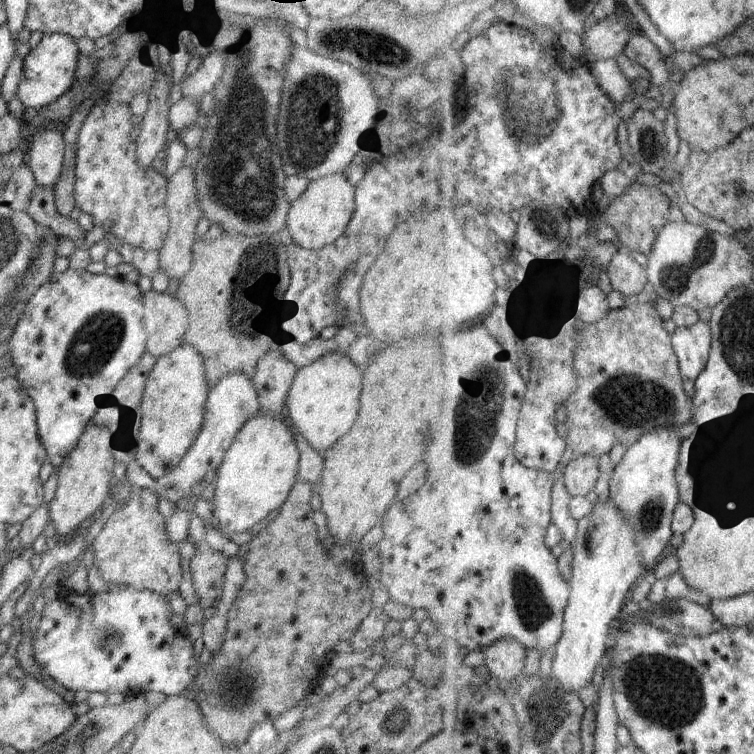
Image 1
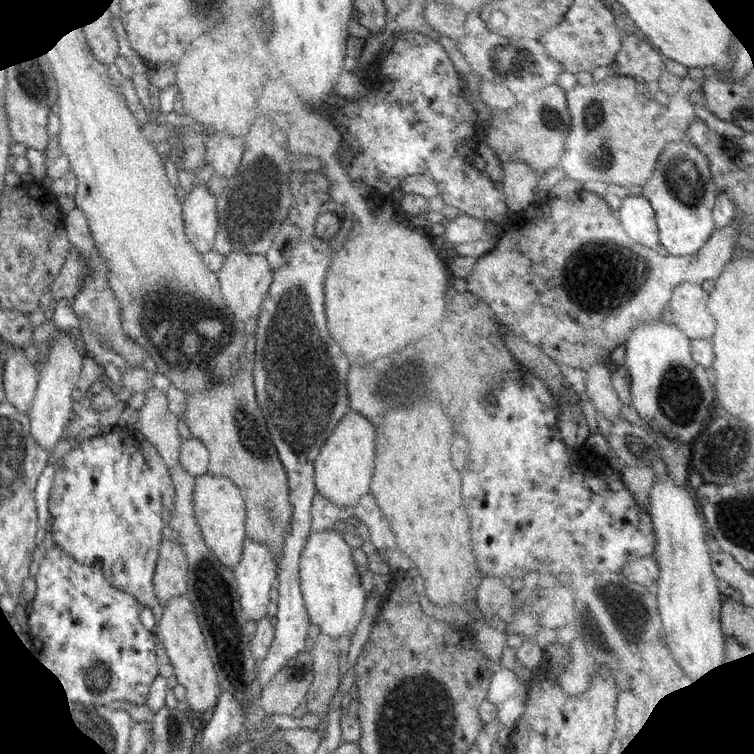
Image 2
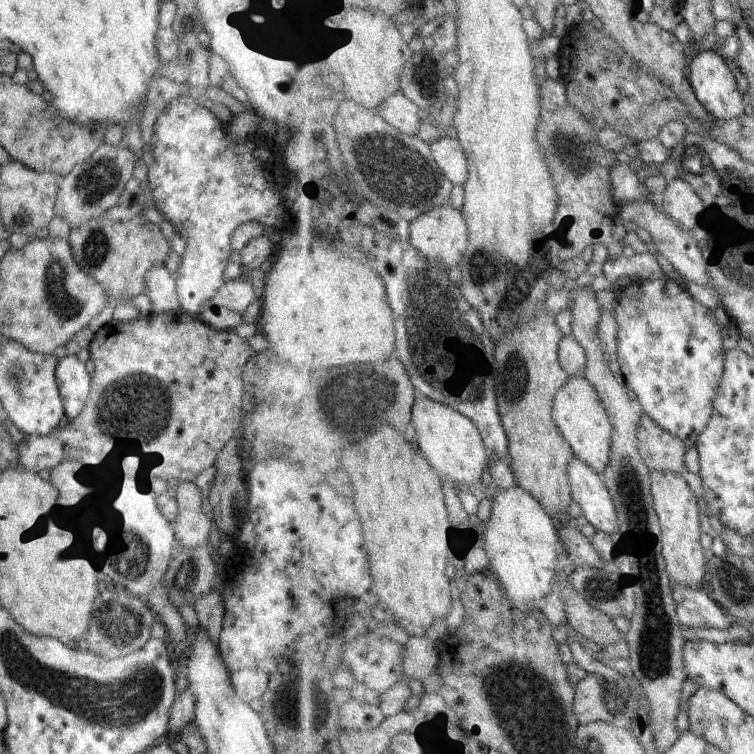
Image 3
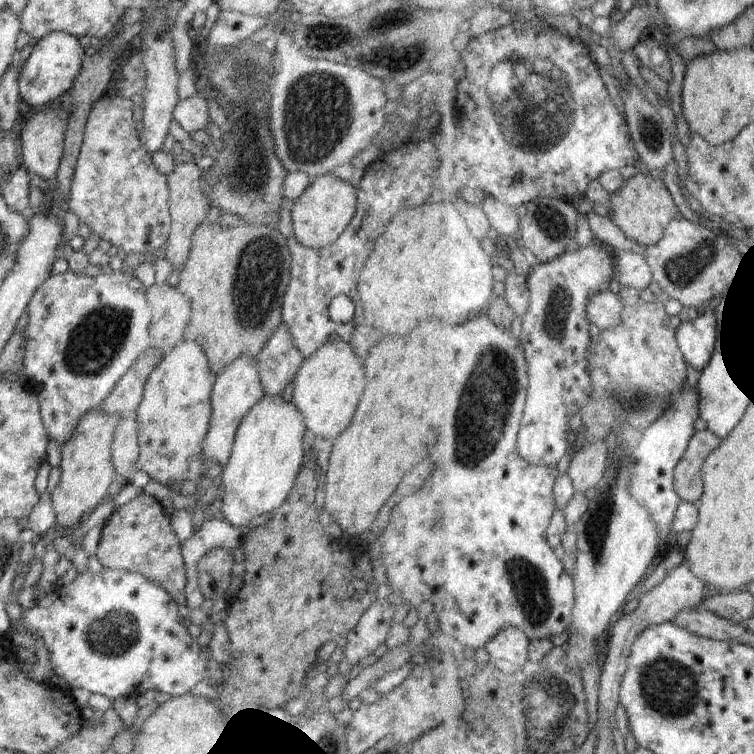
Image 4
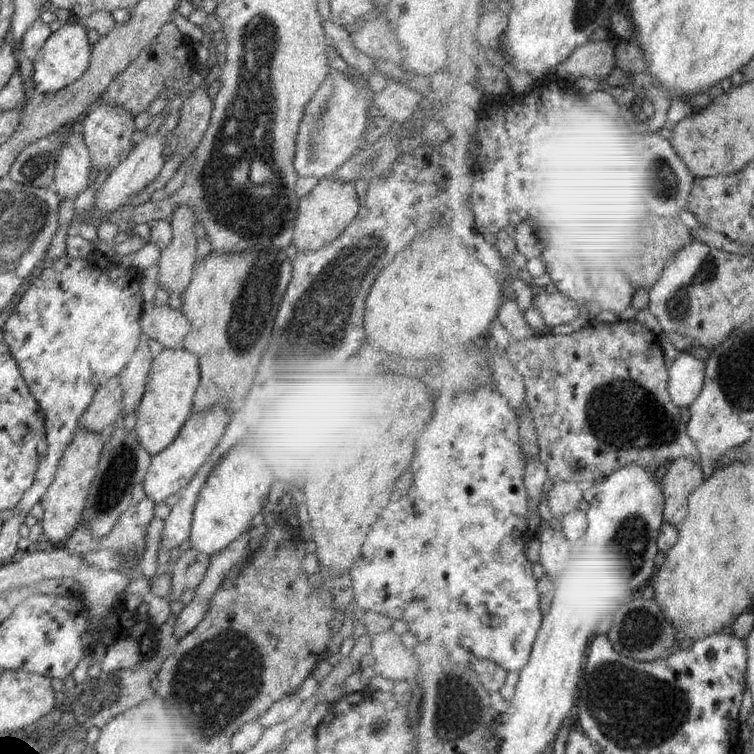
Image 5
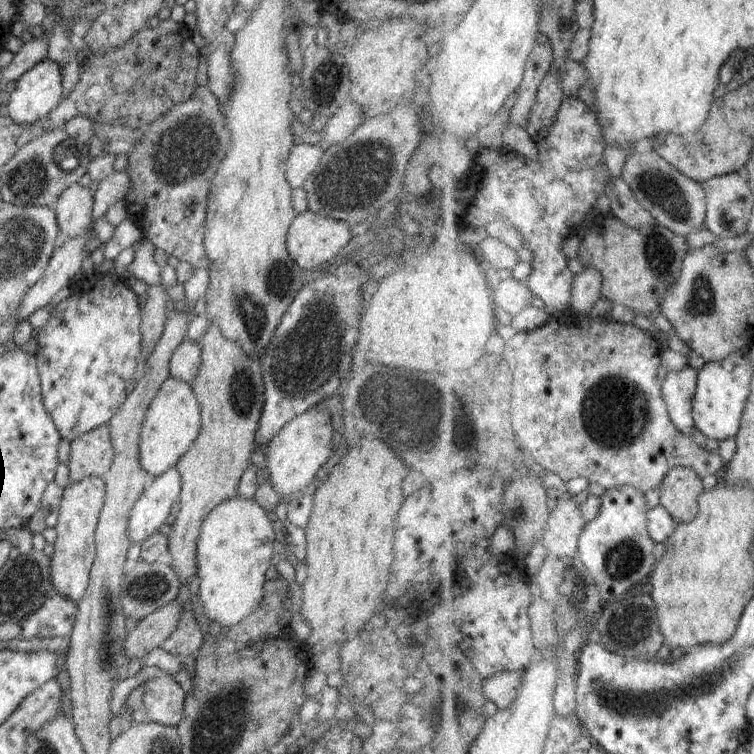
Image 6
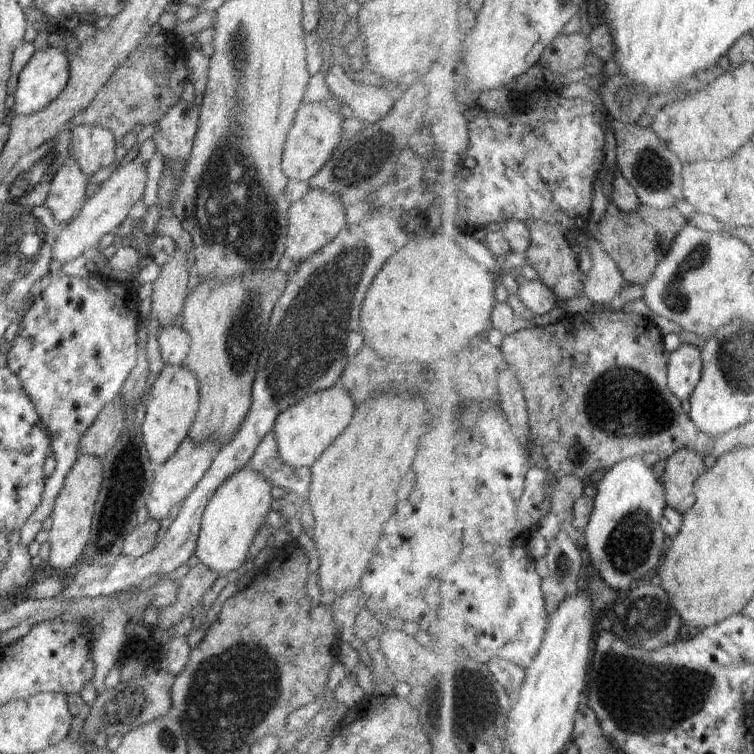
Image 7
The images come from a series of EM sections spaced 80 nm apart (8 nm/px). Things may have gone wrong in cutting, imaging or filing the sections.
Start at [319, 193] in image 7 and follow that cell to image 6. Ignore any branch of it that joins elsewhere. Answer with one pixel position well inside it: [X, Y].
[312, 240]

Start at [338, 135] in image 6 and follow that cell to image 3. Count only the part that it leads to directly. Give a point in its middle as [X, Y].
[396, 110]

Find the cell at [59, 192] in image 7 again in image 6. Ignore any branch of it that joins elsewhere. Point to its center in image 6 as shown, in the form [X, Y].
[75, 211]

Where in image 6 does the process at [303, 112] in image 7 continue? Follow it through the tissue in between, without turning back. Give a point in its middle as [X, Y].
[303, 158]

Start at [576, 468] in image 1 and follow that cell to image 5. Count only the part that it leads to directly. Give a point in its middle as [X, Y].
[565, 497]

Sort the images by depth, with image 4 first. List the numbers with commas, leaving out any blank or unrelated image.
4, 1, 5, 7, 2, 3, 6

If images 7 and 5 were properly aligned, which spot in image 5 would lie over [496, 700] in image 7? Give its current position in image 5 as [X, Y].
[478, 706]

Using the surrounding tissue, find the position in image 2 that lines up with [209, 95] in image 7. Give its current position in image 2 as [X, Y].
[88, 221]

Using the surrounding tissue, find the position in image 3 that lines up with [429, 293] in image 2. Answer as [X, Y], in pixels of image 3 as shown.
[288, 332]

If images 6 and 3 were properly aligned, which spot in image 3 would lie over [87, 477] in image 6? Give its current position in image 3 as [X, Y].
[666, 477]

